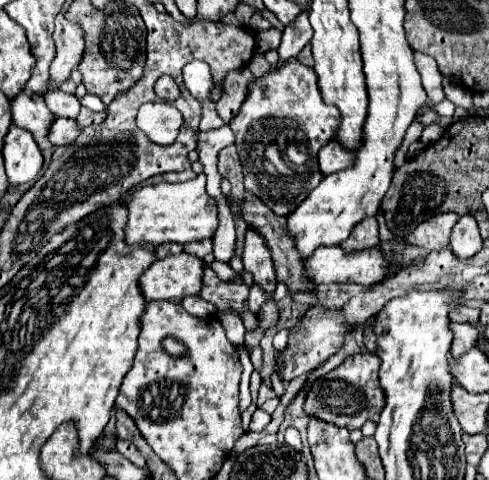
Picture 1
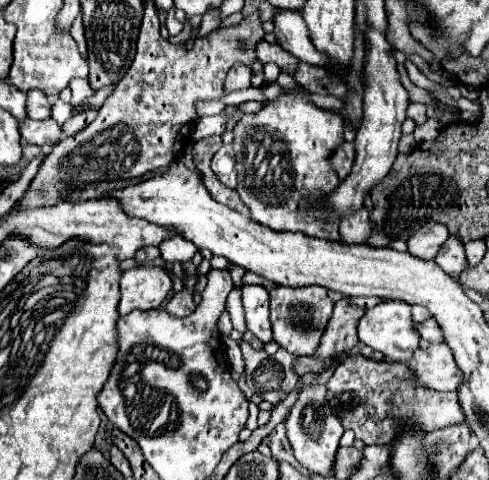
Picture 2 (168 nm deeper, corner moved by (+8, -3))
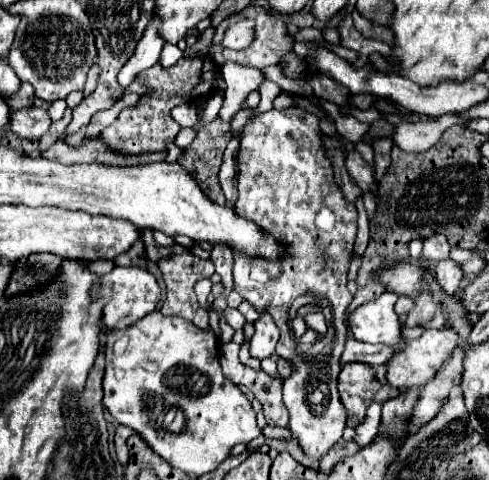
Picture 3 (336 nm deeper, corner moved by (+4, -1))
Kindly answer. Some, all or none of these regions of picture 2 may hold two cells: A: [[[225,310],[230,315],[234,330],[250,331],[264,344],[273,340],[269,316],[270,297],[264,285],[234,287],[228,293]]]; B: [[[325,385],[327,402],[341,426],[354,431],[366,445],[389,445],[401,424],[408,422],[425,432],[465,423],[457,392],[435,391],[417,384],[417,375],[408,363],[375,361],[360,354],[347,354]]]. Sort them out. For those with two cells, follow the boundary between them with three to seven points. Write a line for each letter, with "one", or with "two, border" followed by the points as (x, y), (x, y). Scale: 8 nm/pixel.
A: two, border (241, 288), (240, 302), (248, 329)
B: one

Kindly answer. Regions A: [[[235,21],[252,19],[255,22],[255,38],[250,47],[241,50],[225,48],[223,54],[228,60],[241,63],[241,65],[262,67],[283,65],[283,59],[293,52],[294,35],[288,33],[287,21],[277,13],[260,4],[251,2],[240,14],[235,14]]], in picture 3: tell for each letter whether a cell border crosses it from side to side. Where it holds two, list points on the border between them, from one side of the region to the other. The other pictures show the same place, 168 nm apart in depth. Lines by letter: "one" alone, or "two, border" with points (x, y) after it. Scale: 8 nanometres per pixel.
A: one

